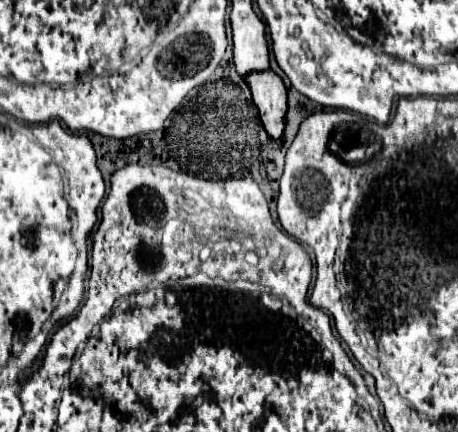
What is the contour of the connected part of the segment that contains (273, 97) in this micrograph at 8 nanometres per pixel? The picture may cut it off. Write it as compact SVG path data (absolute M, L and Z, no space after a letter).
M266 69L248 73L246 83L260 111L264 129L268 131L270 137L280 139L284 133L284 117L286 117L286 87L282 79L272 69Z

